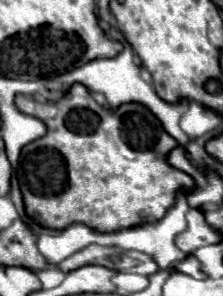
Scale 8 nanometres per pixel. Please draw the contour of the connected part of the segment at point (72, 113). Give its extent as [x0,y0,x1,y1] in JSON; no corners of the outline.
[16,84,196,232]

